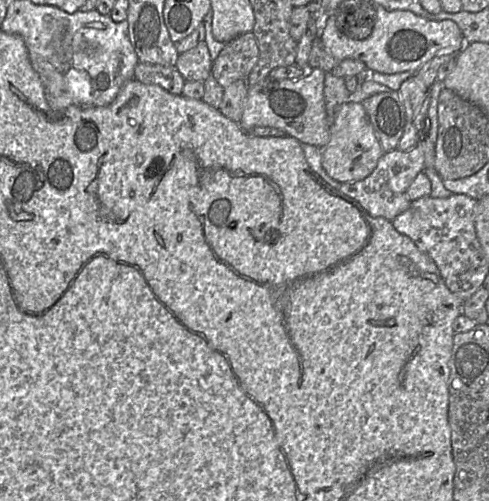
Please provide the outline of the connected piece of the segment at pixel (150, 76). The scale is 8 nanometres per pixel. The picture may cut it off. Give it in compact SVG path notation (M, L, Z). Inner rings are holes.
M138 62L134 78L144 84L155 84L174 95L181 95L185 83L184 77L176 66Z

